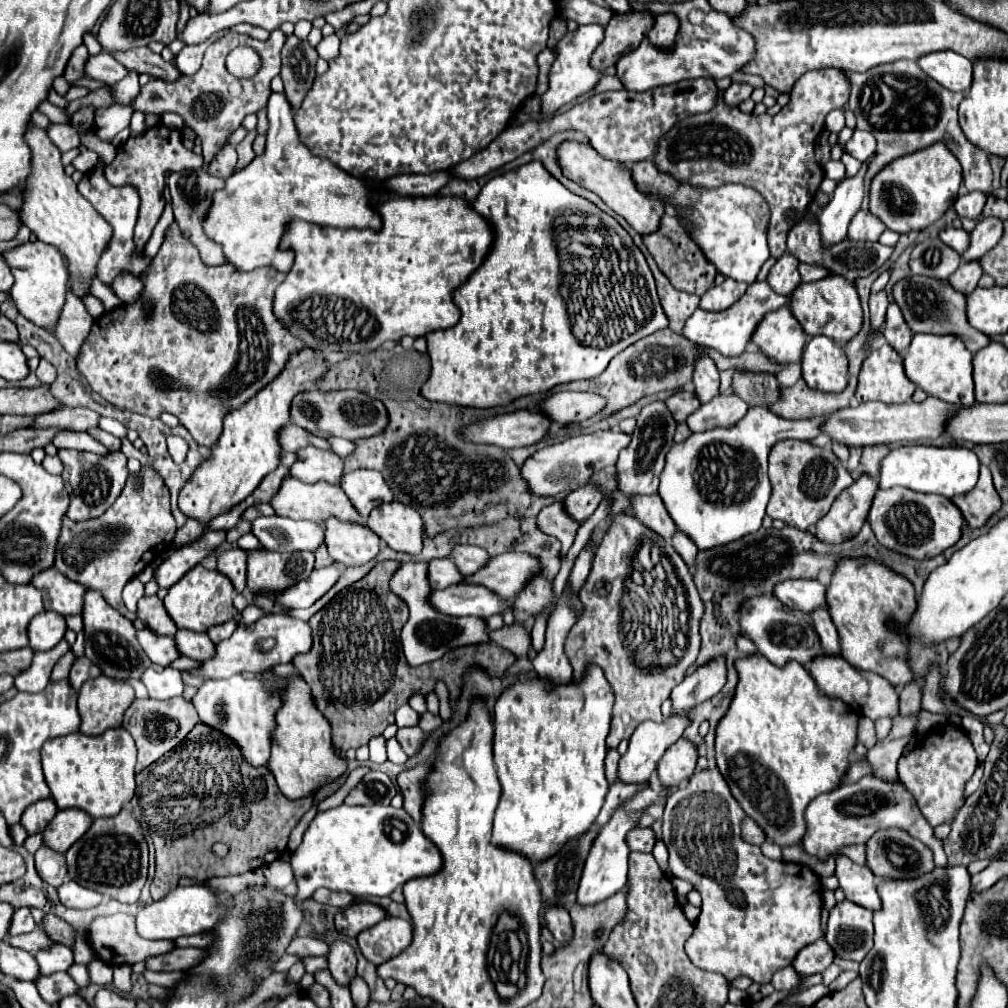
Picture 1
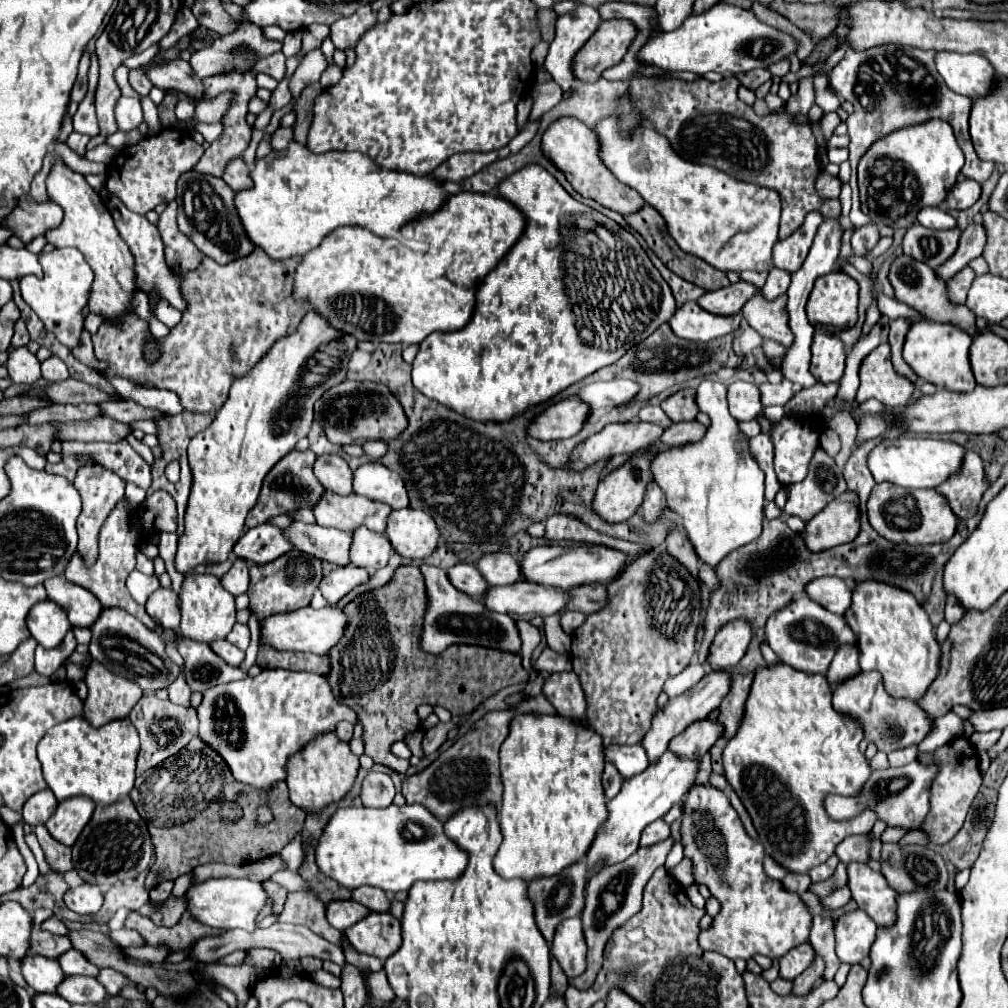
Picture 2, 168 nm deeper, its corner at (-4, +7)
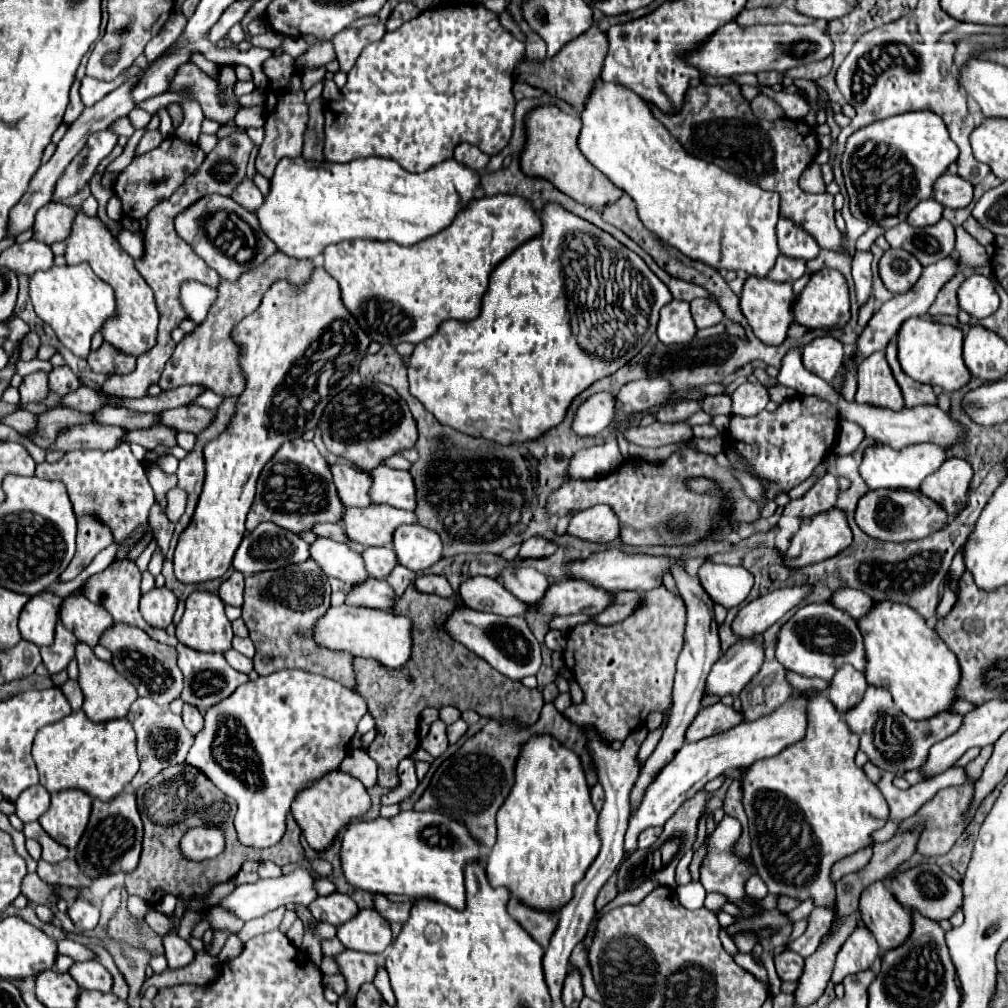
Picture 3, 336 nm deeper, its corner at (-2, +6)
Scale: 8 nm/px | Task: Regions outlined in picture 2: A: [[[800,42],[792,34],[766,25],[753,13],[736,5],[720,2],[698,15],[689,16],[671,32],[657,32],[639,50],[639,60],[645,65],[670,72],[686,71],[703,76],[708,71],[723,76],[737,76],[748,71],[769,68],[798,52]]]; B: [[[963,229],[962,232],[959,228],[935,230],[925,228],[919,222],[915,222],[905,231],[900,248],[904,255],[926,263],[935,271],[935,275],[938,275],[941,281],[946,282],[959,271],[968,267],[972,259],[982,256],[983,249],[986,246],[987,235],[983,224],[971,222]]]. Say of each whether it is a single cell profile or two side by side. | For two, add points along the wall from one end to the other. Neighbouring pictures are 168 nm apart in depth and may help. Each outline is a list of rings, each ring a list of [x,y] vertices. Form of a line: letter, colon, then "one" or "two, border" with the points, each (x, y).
A: one
B: two, border (961, 232), (954, 252), (934, 270)

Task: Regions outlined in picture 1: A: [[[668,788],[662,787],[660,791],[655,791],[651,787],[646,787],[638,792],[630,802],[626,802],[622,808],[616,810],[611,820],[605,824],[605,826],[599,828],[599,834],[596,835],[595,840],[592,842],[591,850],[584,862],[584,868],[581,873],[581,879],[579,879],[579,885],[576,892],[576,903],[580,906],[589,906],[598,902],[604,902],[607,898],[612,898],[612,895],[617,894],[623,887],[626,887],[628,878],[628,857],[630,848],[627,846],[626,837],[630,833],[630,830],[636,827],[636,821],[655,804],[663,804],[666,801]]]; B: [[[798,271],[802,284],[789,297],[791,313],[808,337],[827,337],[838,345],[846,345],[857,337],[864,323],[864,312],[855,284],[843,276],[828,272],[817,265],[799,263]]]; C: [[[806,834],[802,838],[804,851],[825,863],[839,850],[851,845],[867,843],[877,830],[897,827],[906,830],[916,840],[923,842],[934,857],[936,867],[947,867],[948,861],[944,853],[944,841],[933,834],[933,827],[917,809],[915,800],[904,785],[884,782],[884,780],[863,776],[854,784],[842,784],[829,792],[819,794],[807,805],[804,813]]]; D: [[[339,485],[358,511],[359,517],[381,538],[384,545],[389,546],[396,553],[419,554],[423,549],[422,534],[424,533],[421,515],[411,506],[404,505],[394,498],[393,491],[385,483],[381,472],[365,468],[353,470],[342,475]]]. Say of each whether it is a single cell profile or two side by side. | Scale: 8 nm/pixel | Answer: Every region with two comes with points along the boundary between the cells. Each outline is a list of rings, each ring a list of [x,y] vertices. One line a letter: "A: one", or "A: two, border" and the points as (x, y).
A: one
B: two, border (830, 273), (822, 278), (802, 283)
C: one
D: two, border (394, 500), (377, 504), (368, 513), (365, 521)

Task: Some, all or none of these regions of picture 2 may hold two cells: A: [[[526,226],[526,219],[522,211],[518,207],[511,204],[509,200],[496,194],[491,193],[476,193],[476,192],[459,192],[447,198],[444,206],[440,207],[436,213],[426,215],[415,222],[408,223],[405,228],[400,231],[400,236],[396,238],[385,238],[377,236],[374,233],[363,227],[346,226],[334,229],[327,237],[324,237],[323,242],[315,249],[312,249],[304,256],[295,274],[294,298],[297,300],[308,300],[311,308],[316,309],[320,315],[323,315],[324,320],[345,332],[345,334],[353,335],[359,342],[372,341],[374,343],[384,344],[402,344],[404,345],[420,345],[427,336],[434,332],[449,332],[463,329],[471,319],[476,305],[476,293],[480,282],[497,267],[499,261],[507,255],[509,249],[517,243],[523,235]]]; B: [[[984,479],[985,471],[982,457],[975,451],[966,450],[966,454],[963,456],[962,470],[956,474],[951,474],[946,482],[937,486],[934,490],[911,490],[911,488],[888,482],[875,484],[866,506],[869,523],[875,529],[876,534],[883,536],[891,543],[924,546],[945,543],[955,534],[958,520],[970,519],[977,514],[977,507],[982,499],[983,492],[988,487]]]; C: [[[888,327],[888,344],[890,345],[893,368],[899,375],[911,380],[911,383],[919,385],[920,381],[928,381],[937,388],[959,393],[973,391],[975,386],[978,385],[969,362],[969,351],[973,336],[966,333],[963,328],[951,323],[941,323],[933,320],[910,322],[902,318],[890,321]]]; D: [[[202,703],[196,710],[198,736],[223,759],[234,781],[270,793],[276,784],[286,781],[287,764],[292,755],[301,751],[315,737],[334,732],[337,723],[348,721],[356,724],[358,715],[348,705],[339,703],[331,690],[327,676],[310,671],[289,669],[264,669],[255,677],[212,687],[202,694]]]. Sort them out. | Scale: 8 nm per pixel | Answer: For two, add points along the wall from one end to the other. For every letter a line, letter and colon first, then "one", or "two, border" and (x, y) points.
A: one
B: two, border (934, 490), (948, 502), (948, 506), (958, 519)
C: two, border (910, 322), (904, 336), (901, 355), (904, 362), (917, 375), (919, 381)
D: one

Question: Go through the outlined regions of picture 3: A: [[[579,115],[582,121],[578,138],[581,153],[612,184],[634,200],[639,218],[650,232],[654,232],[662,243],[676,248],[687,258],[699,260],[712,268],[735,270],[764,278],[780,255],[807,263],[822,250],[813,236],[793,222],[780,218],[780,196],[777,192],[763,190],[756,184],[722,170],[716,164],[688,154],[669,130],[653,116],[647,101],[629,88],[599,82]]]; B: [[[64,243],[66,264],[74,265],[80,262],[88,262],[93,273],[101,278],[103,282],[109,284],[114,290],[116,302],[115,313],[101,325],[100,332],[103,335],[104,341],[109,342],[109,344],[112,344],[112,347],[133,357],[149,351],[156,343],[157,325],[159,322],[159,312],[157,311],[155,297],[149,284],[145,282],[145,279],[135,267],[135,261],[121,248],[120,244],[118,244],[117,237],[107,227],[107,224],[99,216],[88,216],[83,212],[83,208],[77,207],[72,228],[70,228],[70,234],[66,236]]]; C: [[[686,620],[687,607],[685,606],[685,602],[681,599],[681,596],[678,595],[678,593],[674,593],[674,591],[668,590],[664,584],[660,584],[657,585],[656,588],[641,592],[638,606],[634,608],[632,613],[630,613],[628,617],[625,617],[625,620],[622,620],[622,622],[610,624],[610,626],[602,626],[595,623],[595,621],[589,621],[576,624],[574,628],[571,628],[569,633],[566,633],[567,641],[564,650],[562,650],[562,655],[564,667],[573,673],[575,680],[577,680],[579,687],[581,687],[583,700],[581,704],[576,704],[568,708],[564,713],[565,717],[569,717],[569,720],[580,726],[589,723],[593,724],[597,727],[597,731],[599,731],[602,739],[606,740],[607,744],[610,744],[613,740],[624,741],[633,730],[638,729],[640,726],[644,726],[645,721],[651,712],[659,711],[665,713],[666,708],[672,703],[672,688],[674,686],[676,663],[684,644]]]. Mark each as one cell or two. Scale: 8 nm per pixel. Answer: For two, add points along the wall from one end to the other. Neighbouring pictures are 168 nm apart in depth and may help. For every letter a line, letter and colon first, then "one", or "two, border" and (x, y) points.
A: two, border (780, 218), (776, 224), (777, 246), (780, 254)
B: one
C: one

